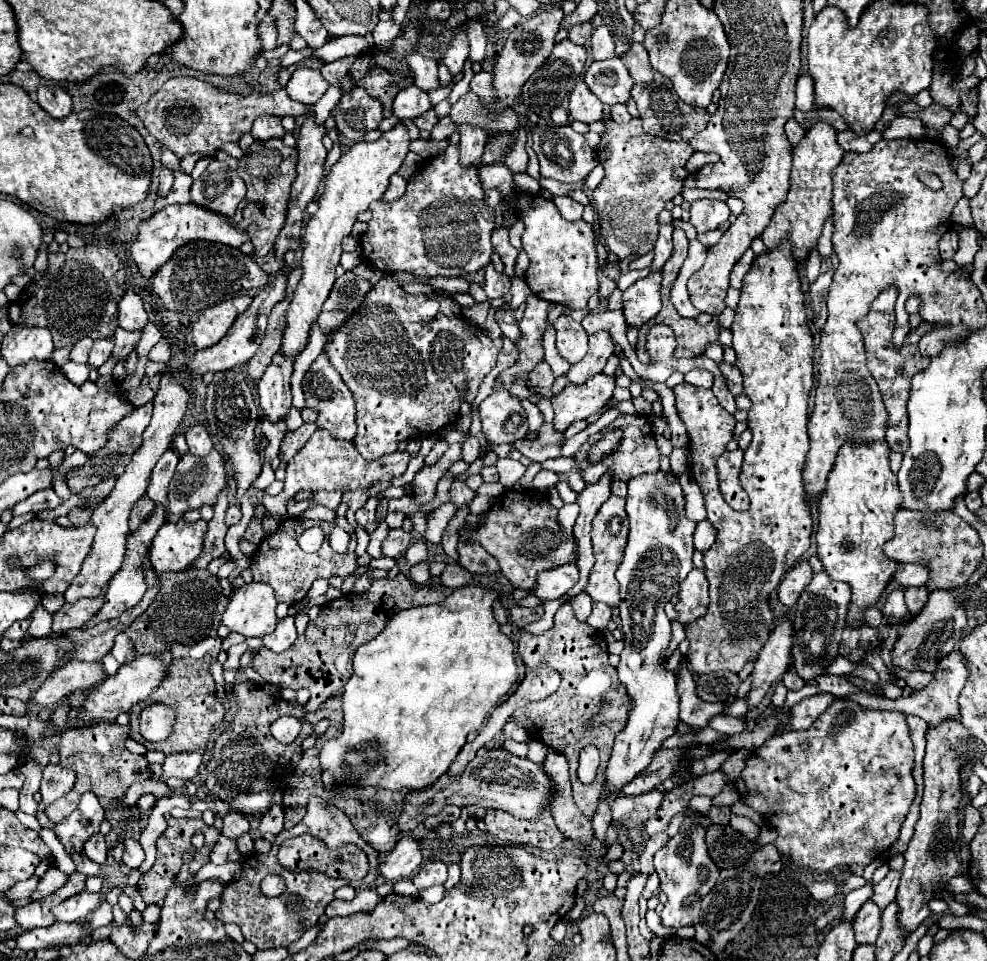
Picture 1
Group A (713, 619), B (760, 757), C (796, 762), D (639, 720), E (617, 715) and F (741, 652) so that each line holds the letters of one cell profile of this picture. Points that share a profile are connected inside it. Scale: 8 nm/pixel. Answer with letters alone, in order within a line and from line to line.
A F
B C
D
E

